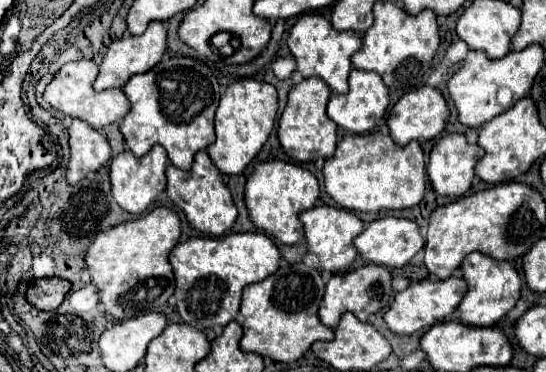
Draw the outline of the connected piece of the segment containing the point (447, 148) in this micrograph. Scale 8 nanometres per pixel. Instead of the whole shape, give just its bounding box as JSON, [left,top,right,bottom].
[427,135,483,197]

